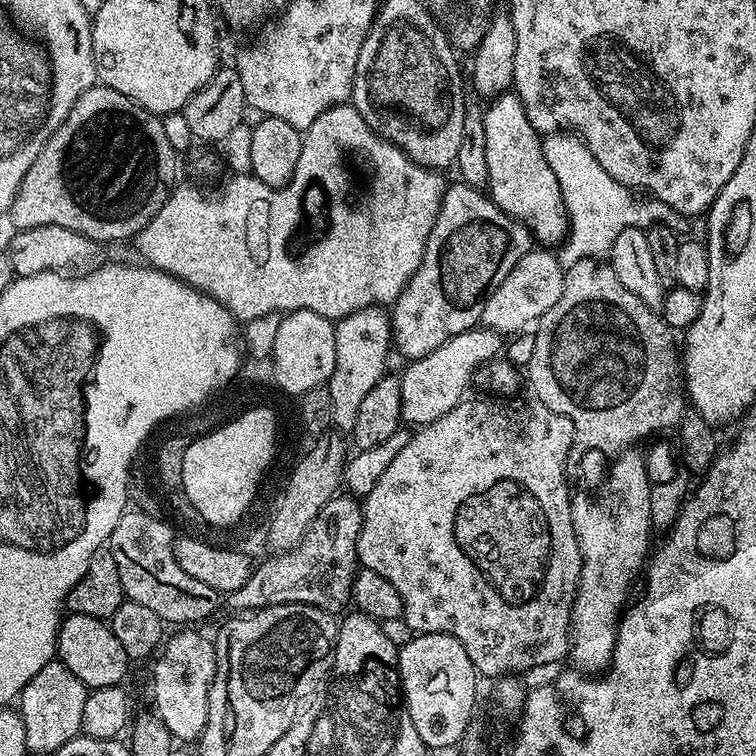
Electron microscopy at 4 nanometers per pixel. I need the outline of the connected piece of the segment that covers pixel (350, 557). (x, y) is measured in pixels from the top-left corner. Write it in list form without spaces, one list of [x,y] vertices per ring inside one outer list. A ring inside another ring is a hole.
[[[337,494],[330,502],[326,502],[326,506],[322,506],[318,518],[314,518],[310,530],[298,547],[273,555],[273,560],[266,561],[261,568],[260,565],[253,567],[250,578],[246,578],[238,590],[227,593],[226,600],[240,608],[236,610],[309,604],[324,612],[343,613],[352,598],[352,583],[358,568],[356,547],[364,517],[361,501],[344,495]]]

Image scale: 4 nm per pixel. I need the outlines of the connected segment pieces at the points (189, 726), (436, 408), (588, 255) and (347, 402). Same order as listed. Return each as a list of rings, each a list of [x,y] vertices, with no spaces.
[[[180,630],[177,636],[169,635],[162,651],[155,657],[152,668],[152,700],[156,703],[155,715],[170,730],[170,734],[180,742],[199,741],[206,726],[206,714],[210,710],[210,686],[216,677],[216,645],[211,639],[199,636],[196,630]]]
[[[477,326],[462,334],[454,334],[438,350],[426,354],[422,358],[411,361],[404,373],[399,373],[400,393],[402,394],[401,421],[405,425],[425,426],[438,422],[454,406],[469,395],[468,387],[472,384],[472,375],[485,366],[492,364],[501,355],[501,333],[491,332],[488,328]]]
[[[566,132],[545,135],[542,140],[542,151],[546,166],[550,166],[550,170],[554,172],[554,178],[558,182],[562,194],[564,209],[568,215],[568,235],[558,248],[558,259],[563,268],[574,266],[574,262],[607,257],[614,246],[614,238],[618,238],[618,234],[622,234],[622,230],[627,228],[647,230],[653,224],[665,224],[667,228],[671,228],[677,234],[684,234],[683,232],[687,230],[688,224],[690,224],[689,217],[669,208],[661,200],[655,198],[639,200],[636,197],[639,195],[634,194],[633,189],[610,178],[610,174],[606,174],[606,170],[602,170],[602,166],[598,166],[598,158],[594,158],[594,154],[590,154],[590,150],[579,136]]]
[[[377,306],[374,308],[366,308],[363,312],[355,312],[349,316],[343,316],[341,320],[335,321],[336,325],[336,337],[334,338],[334,350],[336,351],[336,358],[334,360],[334,374],[330,376],[327,382],[327,390],[330,394],[330,414],[332,415],[332,428],[340,434],[351,434],[354,430],[354,422],[358,418],[358,410],[362,406],[362,402],[366,398],[366,394],[370,394],[370,390],[374,390],[374,386],[386,375],[386,369],[384,368],[388,364],[388,351],[393,351],[394,345],[392,342],[392,321],[389,315],[385,312],[383,307]]]

